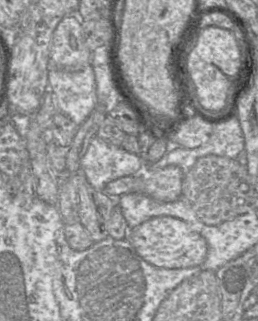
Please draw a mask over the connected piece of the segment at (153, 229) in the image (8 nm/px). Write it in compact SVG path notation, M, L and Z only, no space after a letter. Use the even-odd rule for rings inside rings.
M160 216L130 230L129 239L137 253L148 263L162 268L190 268L202 264L208 255L204 237L181 219Z

